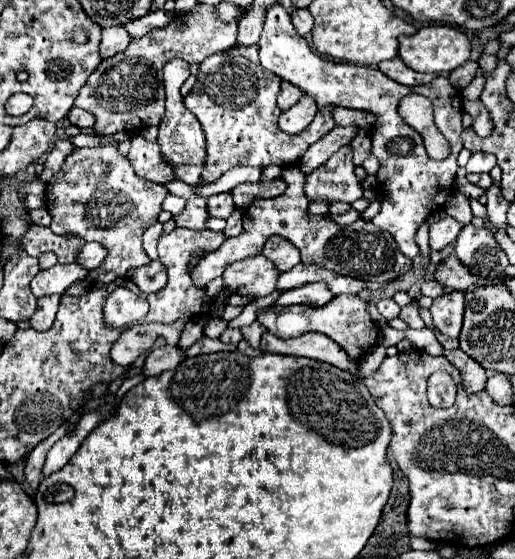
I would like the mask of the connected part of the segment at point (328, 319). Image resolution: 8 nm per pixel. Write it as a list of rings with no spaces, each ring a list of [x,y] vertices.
[[[350,294],[336,296],[330,304],[320,308],[310,308],[304,304],[286,306],[286,308],[282,306],[260,308],[256,320],[280,338],[296,338],[306,332],[322,332],[330,336],[338,346],[342,346],[344,352],[350,356],[350,360],[358,360],[366,350],[370,350],[378,342],[378,326],[366,312],[366,300],[362,300],[360,296],[350,296]]]

